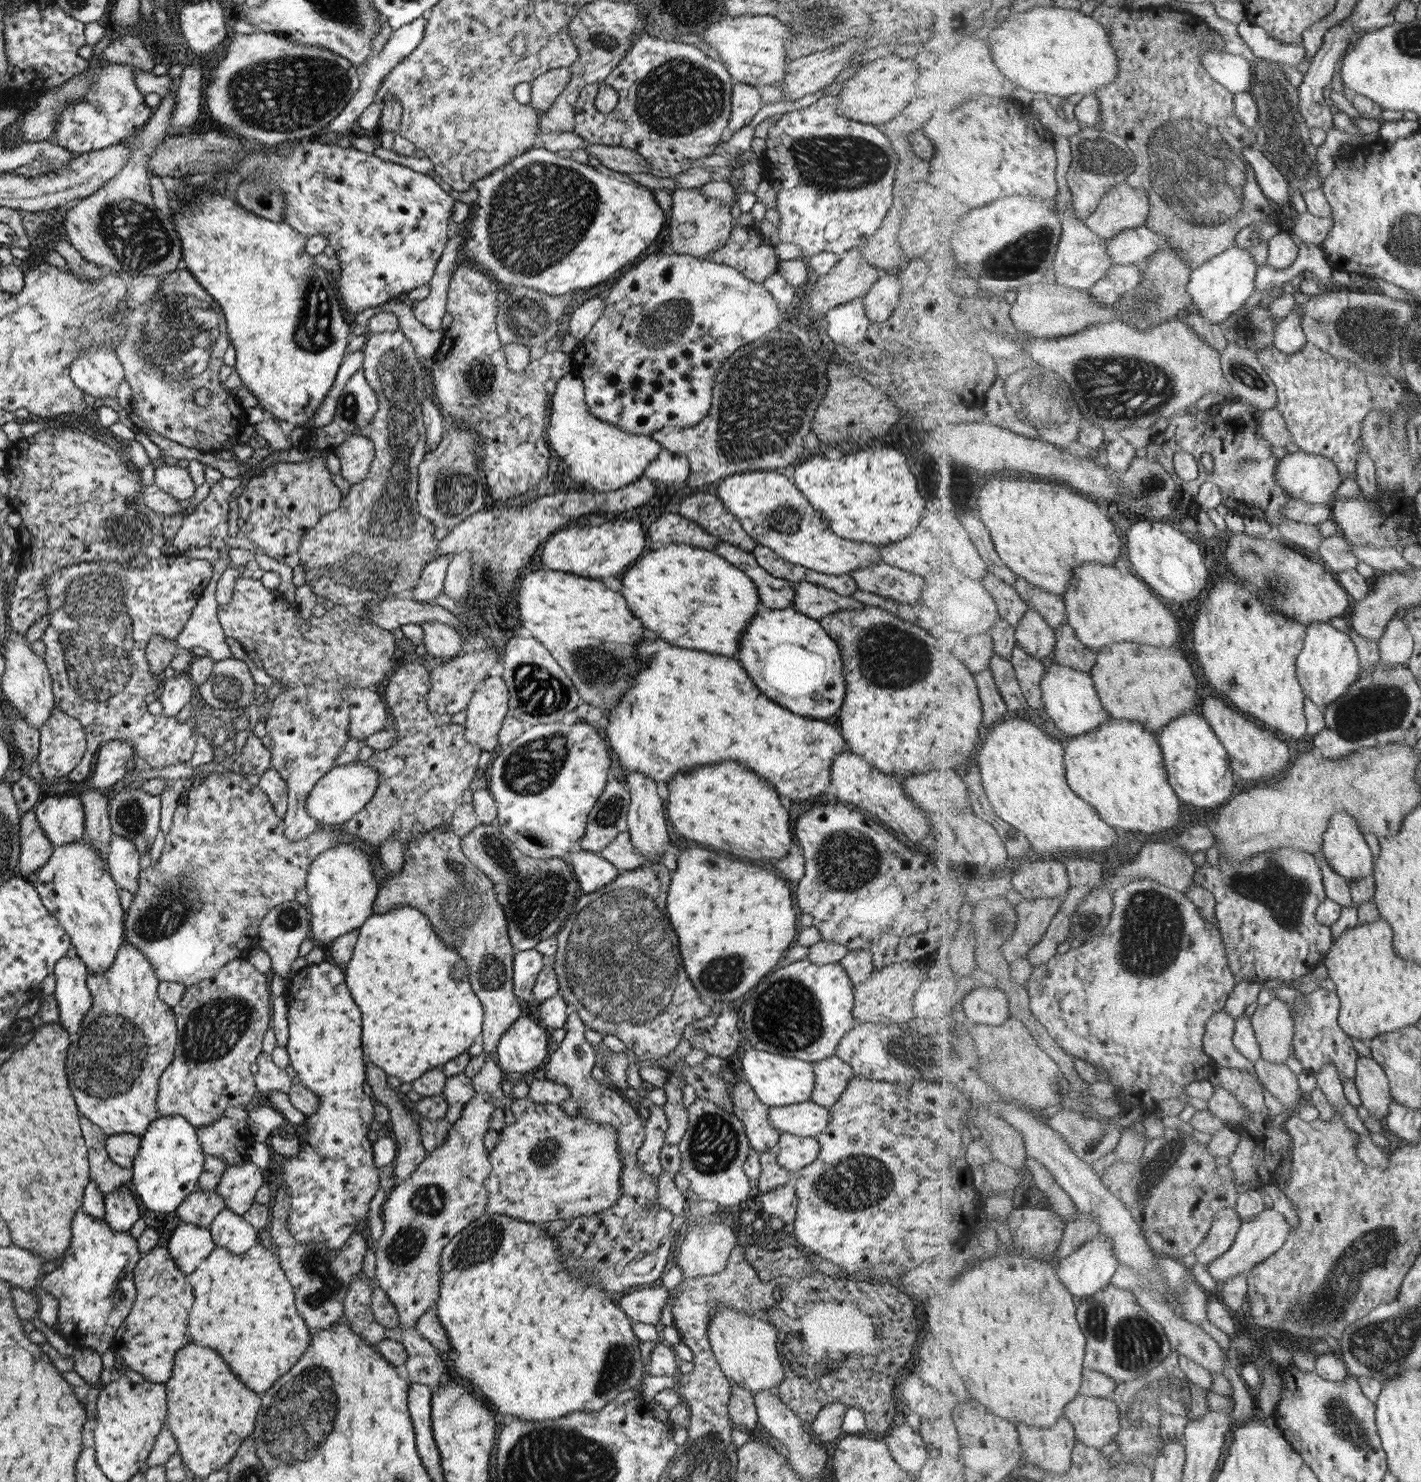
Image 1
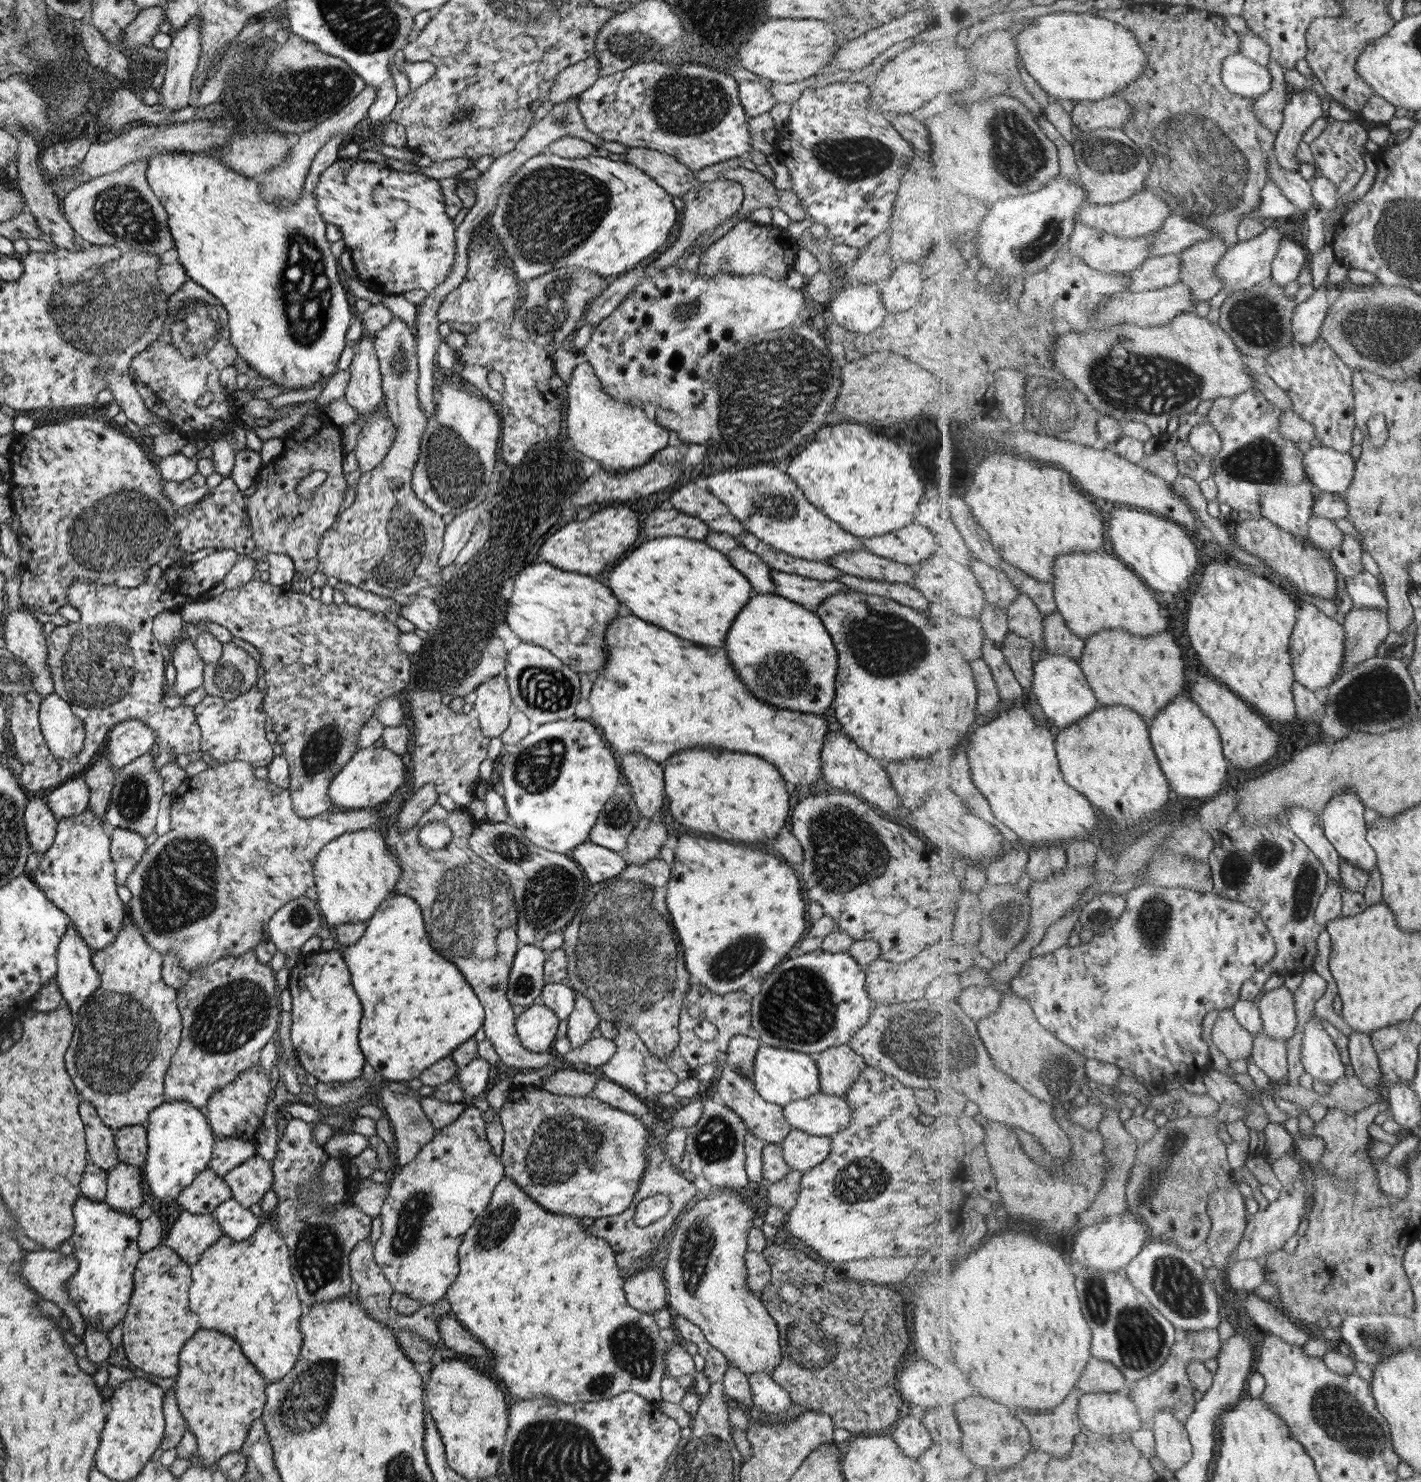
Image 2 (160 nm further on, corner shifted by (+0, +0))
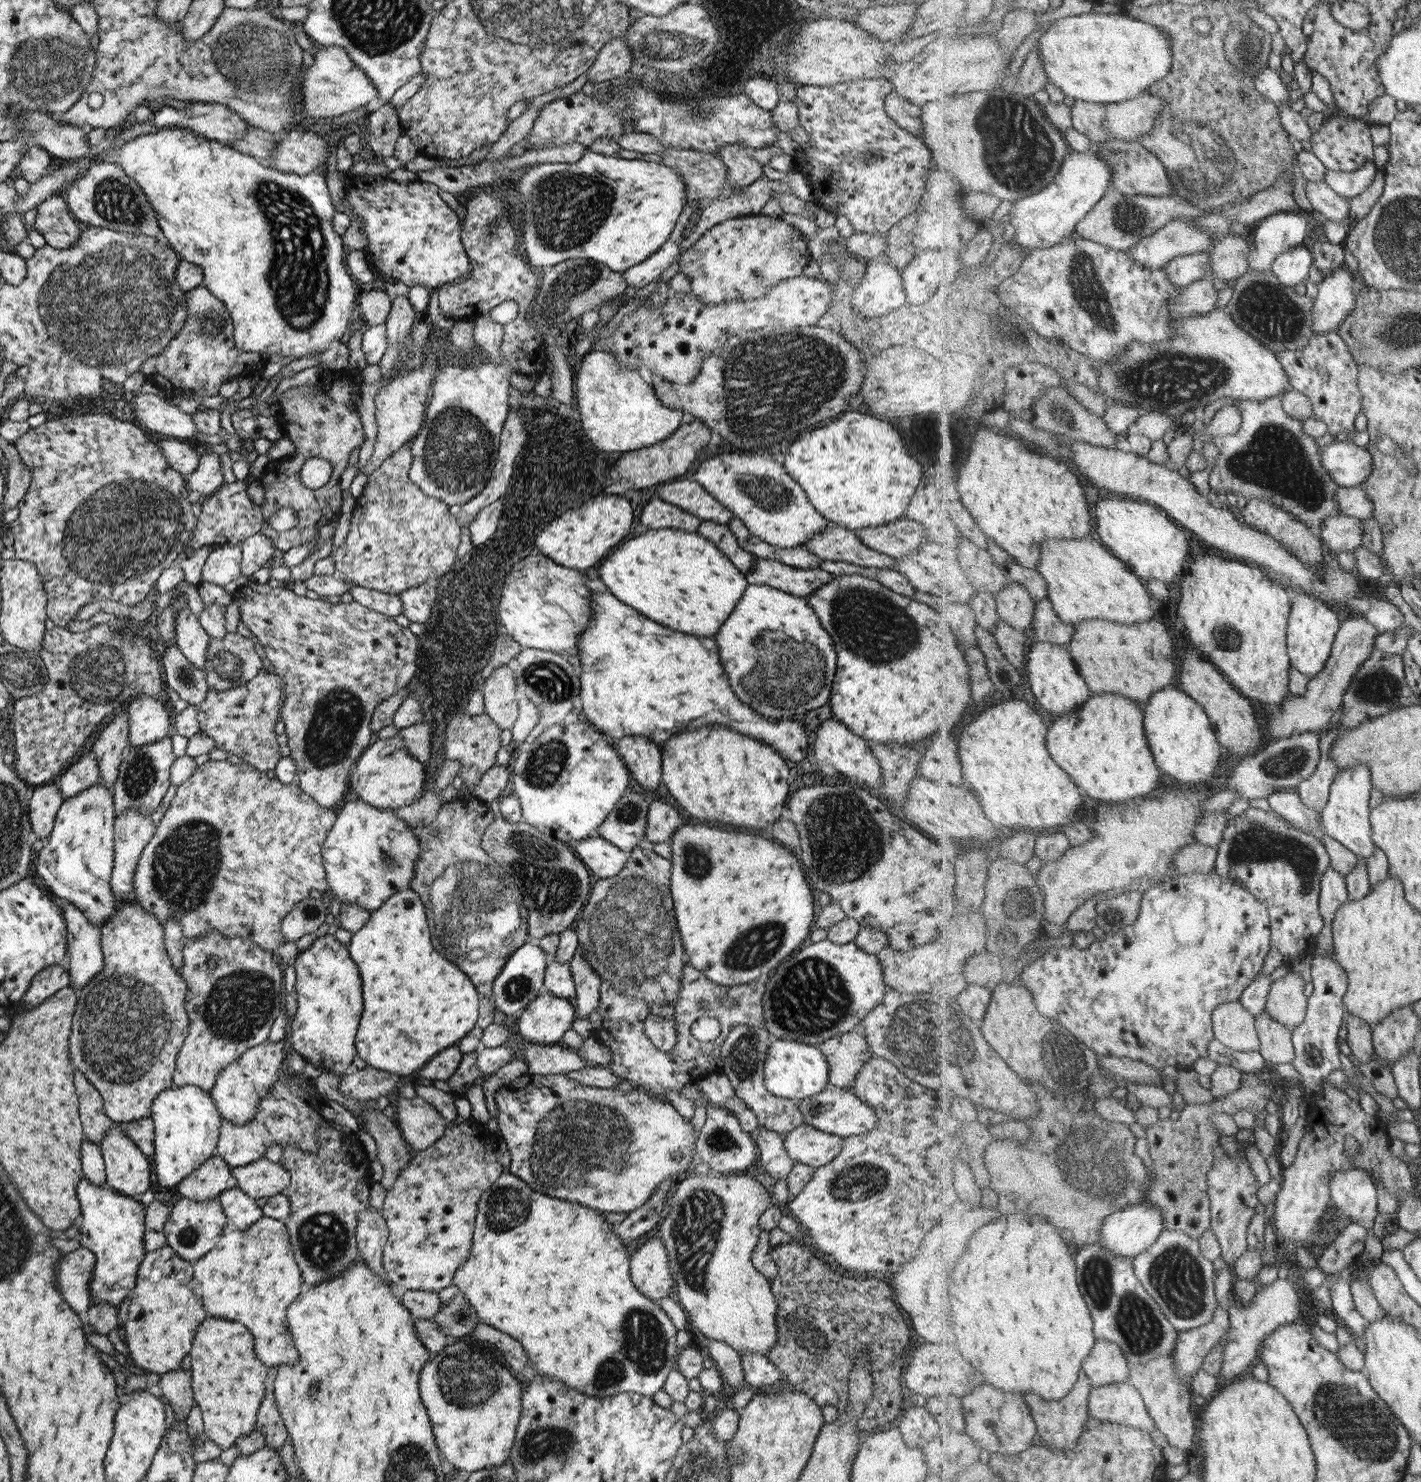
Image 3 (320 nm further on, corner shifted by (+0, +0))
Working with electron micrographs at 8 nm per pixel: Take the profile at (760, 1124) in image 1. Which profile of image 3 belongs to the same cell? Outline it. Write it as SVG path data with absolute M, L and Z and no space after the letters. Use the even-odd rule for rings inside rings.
M733 1026L720 1047L720 1072L727 1076L733 1088L734 1096L741 1099L746 1107L756 1116L760 1128L772 1130L778 1135L785 1134L797 1125L804 1122L803 1115L799 1112L796 1100L784 1099L773 1096L763 1088L763 1065L767 1048L772 1042L771 1036L765 1028L752 1026Z

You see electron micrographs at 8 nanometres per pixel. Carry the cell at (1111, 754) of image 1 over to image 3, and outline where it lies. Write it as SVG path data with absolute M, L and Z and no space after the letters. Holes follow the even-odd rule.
M1093 694L1079 708L1055 717L1047 733L1047 744L1057 764L1066 770L1086 796L1105 803L1129 803L1153 796L1159 788L1159 778L1165 776L1156 763L1146 730L1143 706L1123 694Z

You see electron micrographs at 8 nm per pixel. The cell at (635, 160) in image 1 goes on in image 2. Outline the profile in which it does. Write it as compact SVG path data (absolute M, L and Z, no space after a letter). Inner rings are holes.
M628 147L623 155L626 163L646 172L671 197L681 197L689 189L698 187L696 172L684 167L675 157L645 147Z

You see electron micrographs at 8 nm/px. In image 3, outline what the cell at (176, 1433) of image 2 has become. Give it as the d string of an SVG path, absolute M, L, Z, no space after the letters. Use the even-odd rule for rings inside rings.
M179 1368L164 1372L157 1383L160 1394L167 1399L167 1402L169 1402L173 1409L174 1420L184 1420L194 1405L190 1382L190 1368Z

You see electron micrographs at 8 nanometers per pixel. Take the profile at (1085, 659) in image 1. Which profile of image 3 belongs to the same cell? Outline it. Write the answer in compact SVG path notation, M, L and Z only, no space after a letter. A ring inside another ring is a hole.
M1045 598L1036 604L1034 623L1032 624L1037 640L1069 646L1075 627L1065 622L1053 609L1051 600Z

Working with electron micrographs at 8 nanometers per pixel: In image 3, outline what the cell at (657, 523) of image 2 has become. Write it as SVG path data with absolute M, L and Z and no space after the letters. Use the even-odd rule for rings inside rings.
M654 498L643 506L637 518L637 526L631 530L629 536L655 528L673 528L693 534L697 532L699 524L701 524L700 518L681 510L678 506Z

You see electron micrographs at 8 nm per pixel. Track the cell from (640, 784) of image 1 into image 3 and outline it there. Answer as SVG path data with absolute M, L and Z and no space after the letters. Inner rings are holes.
M620 736L614 743L616 752L632 778L647 796L661 780L661 755L659 745L644 736Z

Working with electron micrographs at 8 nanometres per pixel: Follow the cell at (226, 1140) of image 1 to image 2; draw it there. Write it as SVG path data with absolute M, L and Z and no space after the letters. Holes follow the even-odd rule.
M257 1062L210 1096L204 1109L214 1141L219 1138L235 1138L243 1142L255 1142L255 1135L260 1127L262 1114L265 1112L268 1101L267 1094L271 1092L269 1081Z

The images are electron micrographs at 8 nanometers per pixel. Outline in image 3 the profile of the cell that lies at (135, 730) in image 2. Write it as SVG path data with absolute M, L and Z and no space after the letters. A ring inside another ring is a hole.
M139 695L128 703L128 744L136 747L167 736L168 708L162 699Z

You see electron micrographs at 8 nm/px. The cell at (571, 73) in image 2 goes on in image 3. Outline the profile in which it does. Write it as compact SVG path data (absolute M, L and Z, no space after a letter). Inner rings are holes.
M615 37L601 47L593 65L585 71L586 82L595 86L603 85L604 82L629 71L632 64L631 50L625 42L623 37Z

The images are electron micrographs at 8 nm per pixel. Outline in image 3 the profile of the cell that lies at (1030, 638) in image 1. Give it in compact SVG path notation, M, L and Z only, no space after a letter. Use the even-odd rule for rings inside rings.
M1010 580L1003 592L996 594L1000 618L1016 629L1033 628L1036 602L1021 583Z

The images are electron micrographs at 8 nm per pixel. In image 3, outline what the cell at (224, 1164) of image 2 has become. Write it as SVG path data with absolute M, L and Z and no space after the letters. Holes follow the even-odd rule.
M284 1067L279 1071L277 1080L268 1088L266 1095L260 1098L252 1121L235 1124L227 1119L220 1122L218 1142L215 1154L223 1159L230 1168L249 1164L253 1160L264 1158L265 1150L271 1145L295 1145L306 1152L317 1152L316 1128L324 1124L318 1110L324 1104L324 1096L315 1092L314 1082L302 1075L287 1078ZM307 1084L312 1085L314 1093L309 1094L305 1089Z

